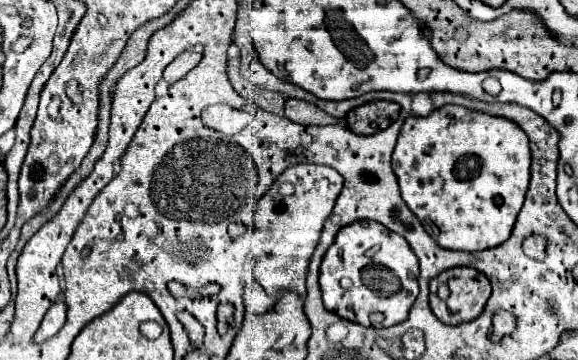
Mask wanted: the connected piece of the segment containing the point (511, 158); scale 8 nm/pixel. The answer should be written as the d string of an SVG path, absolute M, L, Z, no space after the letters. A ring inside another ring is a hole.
M446 105L428 117L408 117L404 121L394 147L392 167L404 203L440 247L454 251L484 251L498 247L512 233L530 181L530 147L526 133L508 119Z

